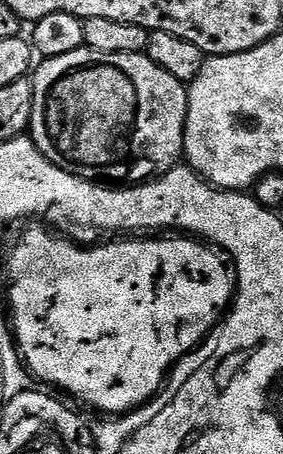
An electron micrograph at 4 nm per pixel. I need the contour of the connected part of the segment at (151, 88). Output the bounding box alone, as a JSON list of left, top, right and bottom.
[28,46,188,186]

